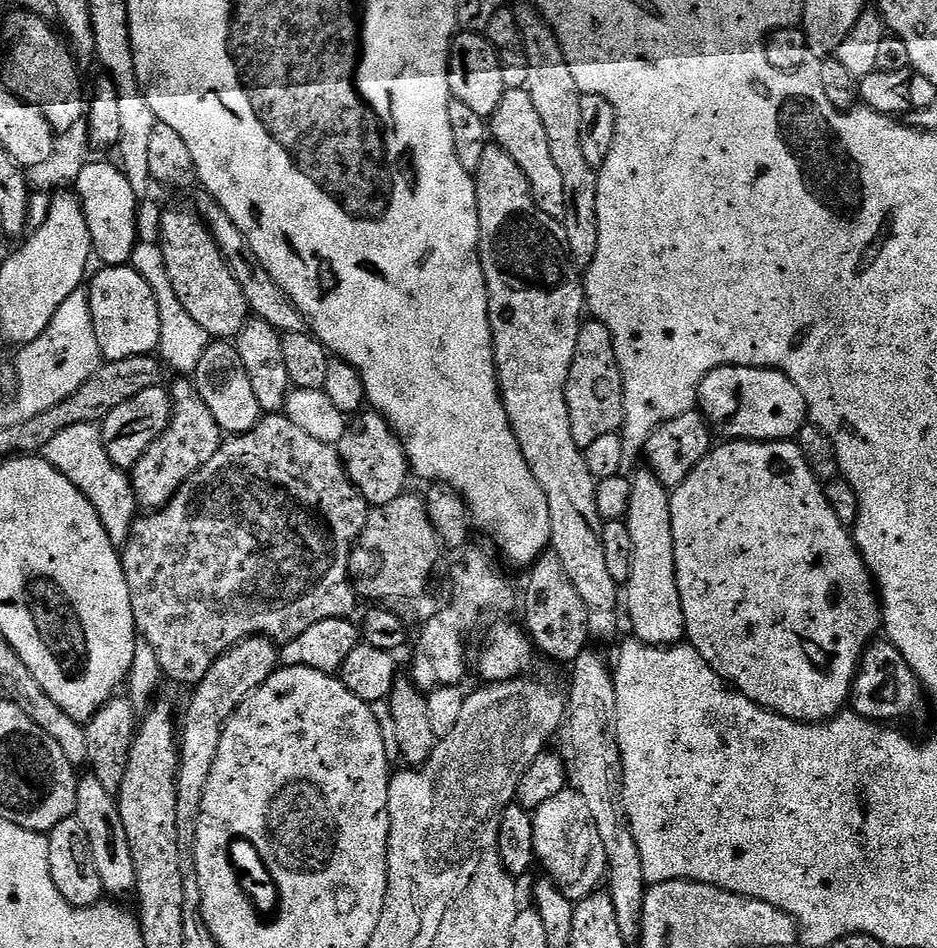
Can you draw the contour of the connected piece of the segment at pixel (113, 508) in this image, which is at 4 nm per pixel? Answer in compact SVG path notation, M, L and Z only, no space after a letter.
M83 424L69 426L61 430L44 448L44 460L50 462L94 506L110 542L118 550L123 549L132 534L132 523L138 519L136 491L132 488L131 475L125 469L114 466L110 462L110 454L106 454L106 441L100 424Z

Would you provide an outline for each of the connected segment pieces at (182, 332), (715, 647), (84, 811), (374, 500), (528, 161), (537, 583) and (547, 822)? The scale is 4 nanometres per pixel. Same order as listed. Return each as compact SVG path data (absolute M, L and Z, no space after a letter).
M155 241L137 243L132 252L130 266L136 272L142 274L151 290L154 291L155 301L158 302L159 310L159 342L158 349L161 361L172 371L178 371L179 375L190 376L204 357L204 352L210 347L212 337L203 330L202 326L187 313L186 308L178 299L174 286L170 283L170 276L166 272L165 258L159 243Z
M733 440L724 442L724 445L713 447L706 458L702 458L702 462L698 462L698 466L694 466L694 470L686 478L686 482L682 482L678 487L671 489L670 492L670 514L672 515L672 533L674 534L674 562L676 563L676 581L678 582L678 594L682 602L682 614L684 615L684 634L687 643L698 650L698 654L703 660L709 664L714 671L724 679L724 683L735 688L746 698L750 698L755 704L759 704L761 708L767 708L770 712L776 712L779 716L785 716L791 720L800 720L804 724L818 724L822 720L831 720L833 716L837 716L839 712L845 711L846 705L849 703L852 694L852 683L856 677L856 671L860 665L862 654L866 650L866 646L881 631L882 628L882 609L880 606L880 598L878 589L872 579L872 575L868 573L866 562L862 558L862 554L856 548L856 541L853 533L844 527L842 522L838 522L838 514L834 514L834 506L830 506L830 502L824 493L825 485L816 479L816 475L810 470L810 466L806 462L806 458L802 454L799 443L789 442L787 440L777 440L775 442L761 442L758 440Z
M91 774L79 777L76 789L78 798L76 799L76 820L82 822L86 829L86 835L90 838L90 850L94 854L94 867L98 869L98 878L102 878L102 886L105 893L112 898L124 898L127 894L135 893L136 875L134 874L134 854L130 854L130 841L126 839L126 826L122 826L122 814L120 813L120 801L110 790L98 782L98 778Z
M365 411L355 421L354 427L341 438L338 447L350 482L354 482L369 505L381 508L386 506L386 502L394 502L394 498L405 495L407 488L404 487L408 484L410 469L404 442L399 440L380 413Z
M527 87L508 88L502 102L498 102L498 110L490 118L490 136L514 162L522 169L522 174L532 187L532 196L536 205L550 218L563 221L568 207L566 206L566 185L562 182L562 174L558 166L554 166L554 158L550 154L550 141L546 139L546 126L542 126L542 118L538 118L538 110L534 110L534 102L530 102Z
M545 550L527 569L528 585L522 588L522 608L524 604L524 620L522 627L528 633L535 651L564 666L571 665L573 660L589 647L588 619L586 606L574 590L574 582L562 567L562 558L551 550Z
M569 786L562 790L562 794L550 798L543 806L532 813L534 822L534 850L539 867L544 867L547 879L555 882L563 892L568 893L573 902L579 902L591 896L605 883L608 874L608 859L606 849L602 847L602 837L598 835L598 826L594 826L594 818L586 806L586 798L575 788Z

